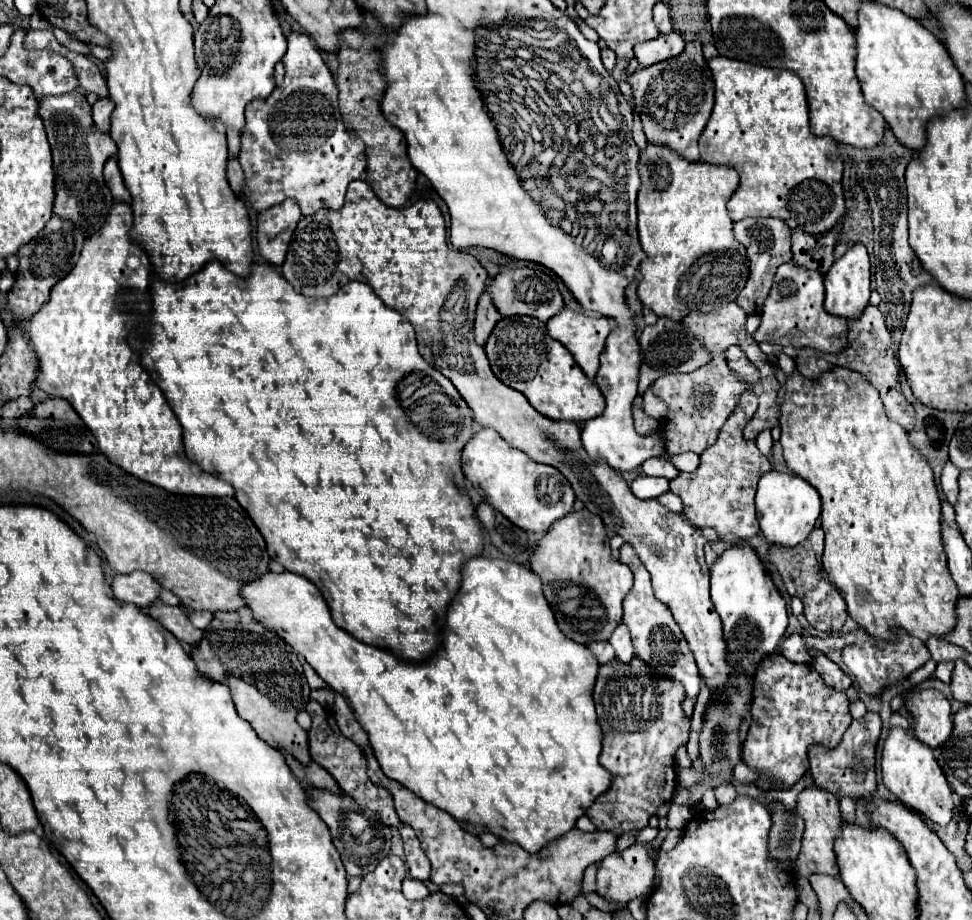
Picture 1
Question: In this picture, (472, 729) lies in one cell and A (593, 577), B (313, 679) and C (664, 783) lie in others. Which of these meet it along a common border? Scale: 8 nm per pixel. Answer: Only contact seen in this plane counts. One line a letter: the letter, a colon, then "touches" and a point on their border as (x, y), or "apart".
A: touches (552, 609)
B: touches (315, 672)
C: touches (602, 742)

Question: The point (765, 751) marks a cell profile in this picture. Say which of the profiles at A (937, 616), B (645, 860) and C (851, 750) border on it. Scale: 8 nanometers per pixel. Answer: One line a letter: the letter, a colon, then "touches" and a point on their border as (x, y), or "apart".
A: apart
B: apart
C: touches (826, 746)

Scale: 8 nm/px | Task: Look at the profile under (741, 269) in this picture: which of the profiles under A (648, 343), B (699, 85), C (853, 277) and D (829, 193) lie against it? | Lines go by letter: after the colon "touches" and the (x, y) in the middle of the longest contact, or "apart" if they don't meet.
A: touches (670, 318)
B: touches (674, 151)
C: apart
D: touches (735, 188)

